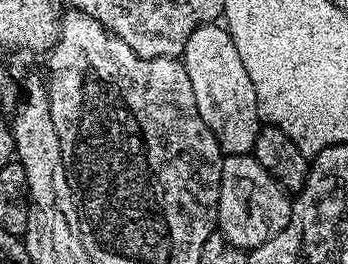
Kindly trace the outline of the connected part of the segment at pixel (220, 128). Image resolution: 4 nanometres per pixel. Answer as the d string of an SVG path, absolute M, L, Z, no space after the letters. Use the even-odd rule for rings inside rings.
M218 22L200 25L188 38L180 59L188 70L192 94L196 94L196 110L200 110L200 118L212 130L223 153L226 156L253 153L260 127L256 90L252 90L252 78L248 78L248 70L240 62L230 33Z

